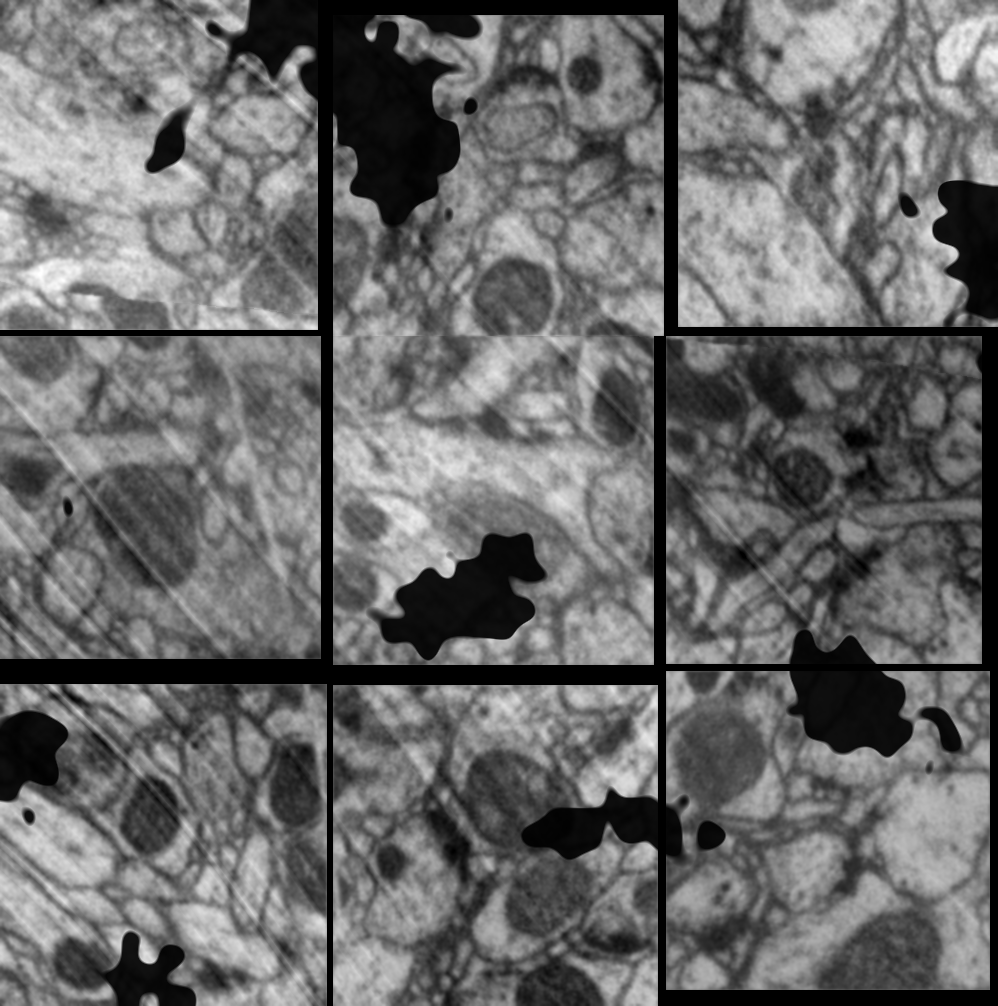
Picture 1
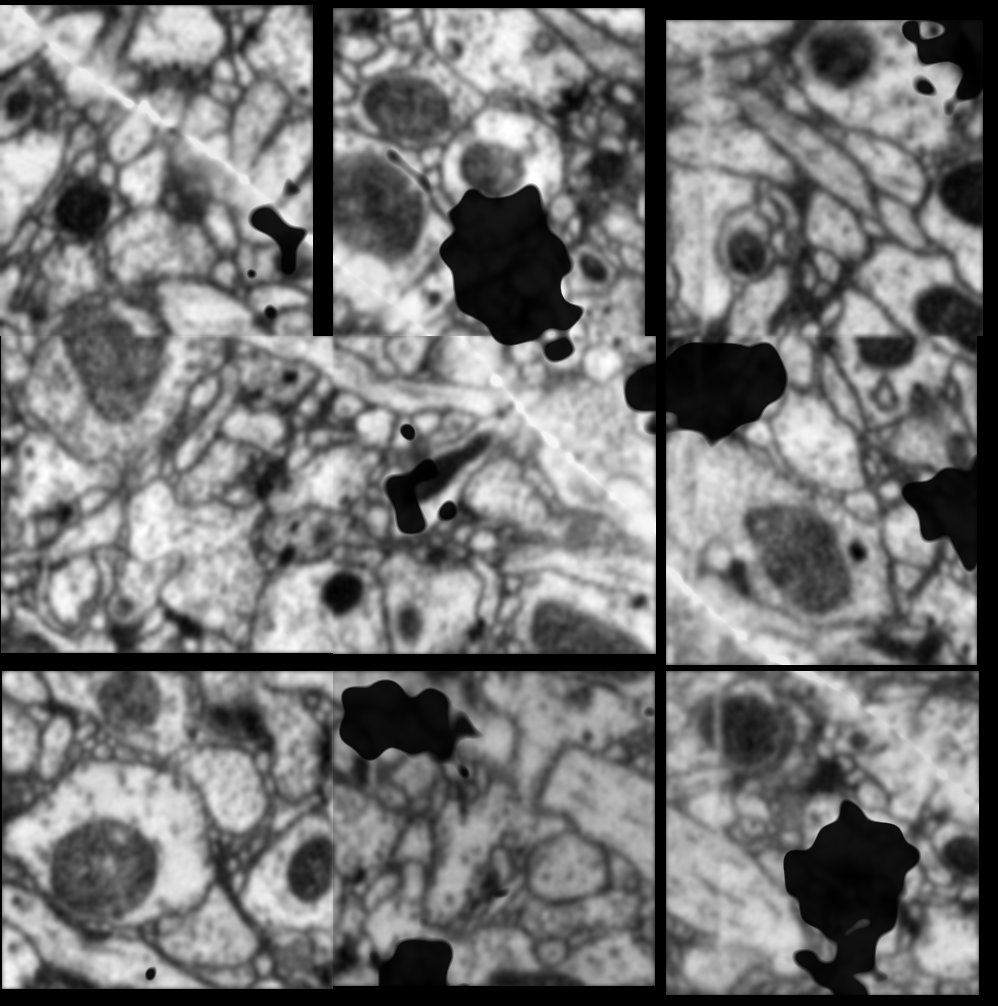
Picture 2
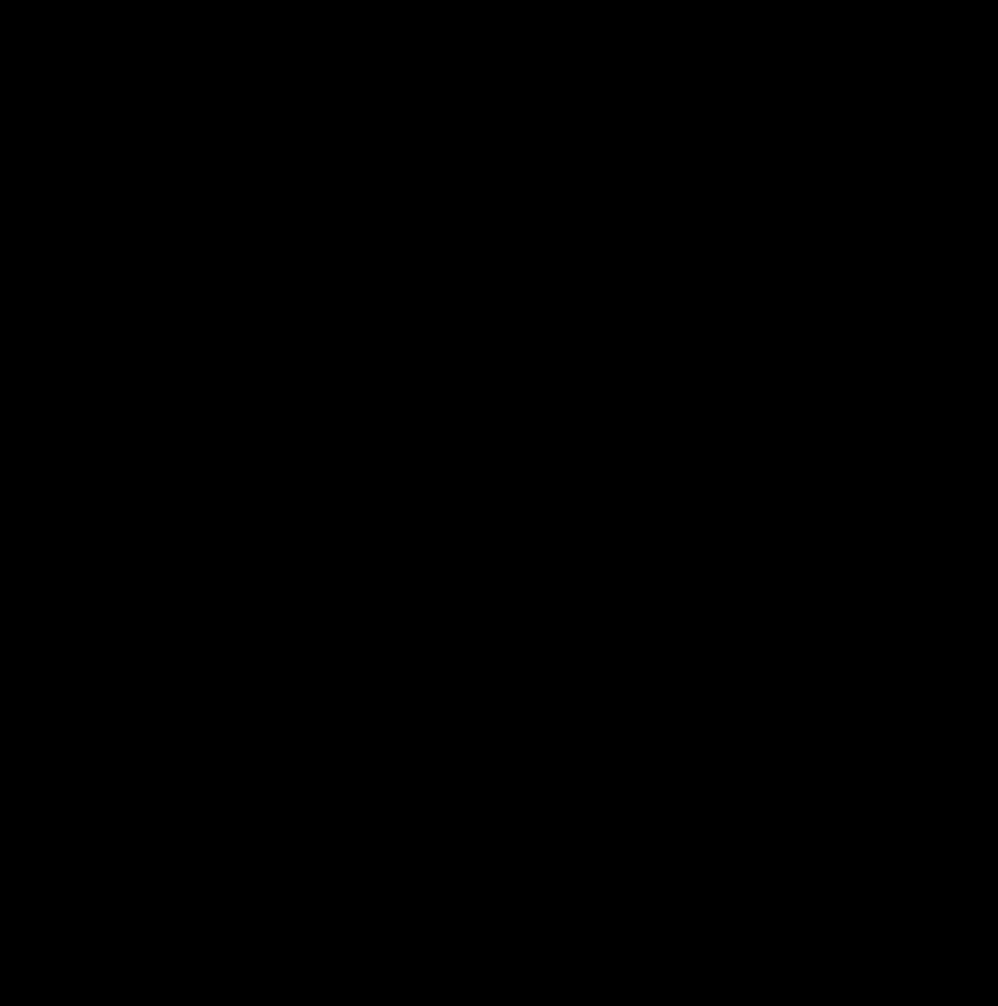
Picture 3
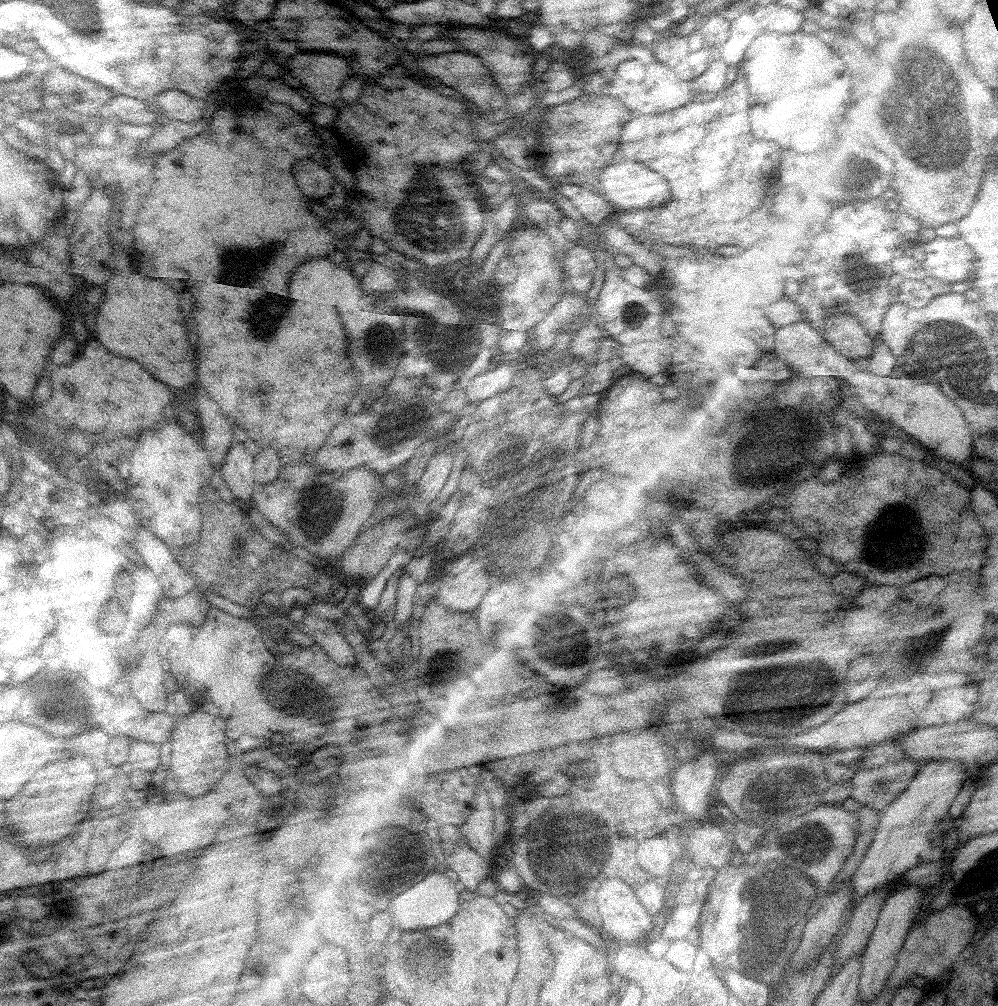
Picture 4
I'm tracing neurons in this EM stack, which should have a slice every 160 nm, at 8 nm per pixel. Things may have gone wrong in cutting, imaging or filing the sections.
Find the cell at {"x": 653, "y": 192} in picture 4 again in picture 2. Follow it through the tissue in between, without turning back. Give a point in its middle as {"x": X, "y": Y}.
{"x": 281, "y": 165}

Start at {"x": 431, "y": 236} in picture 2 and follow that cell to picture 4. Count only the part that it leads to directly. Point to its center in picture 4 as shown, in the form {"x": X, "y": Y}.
{"x": 711, "y": 295}

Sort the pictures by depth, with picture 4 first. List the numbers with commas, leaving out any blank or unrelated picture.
4, 1, 2

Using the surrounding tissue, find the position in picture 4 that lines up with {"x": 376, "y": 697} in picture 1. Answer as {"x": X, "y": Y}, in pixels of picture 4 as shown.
{"x": 663, "y": 612}

